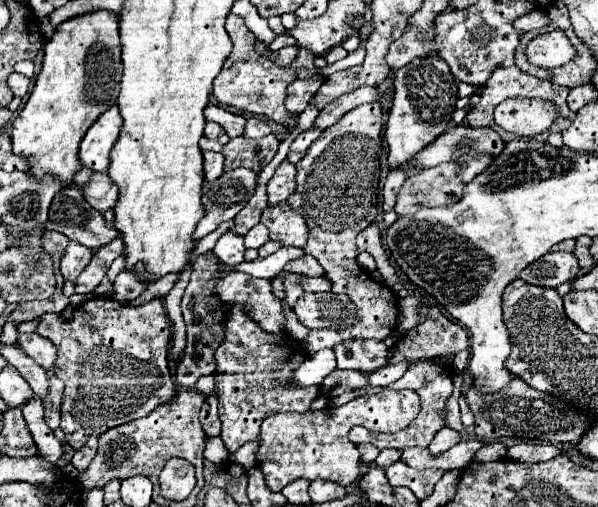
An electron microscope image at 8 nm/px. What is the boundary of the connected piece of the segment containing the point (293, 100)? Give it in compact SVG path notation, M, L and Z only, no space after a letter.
M308 77L308 79L296 79L294 83L290 83L290 87L286 89L286 109L290 113L302 113L304 107L308 105L308 101L312 99L312 95L318 91L318 87L322 85L322 77Z

